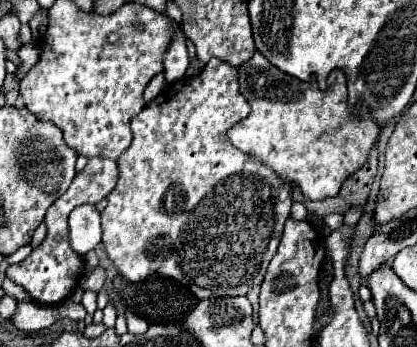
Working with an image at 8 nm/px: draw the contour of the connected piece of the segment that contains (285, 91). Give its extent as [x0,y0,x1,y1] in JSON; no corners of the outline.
[227,52,379,200]

